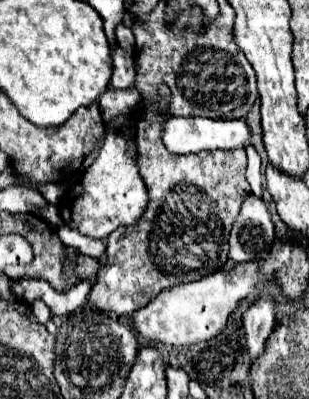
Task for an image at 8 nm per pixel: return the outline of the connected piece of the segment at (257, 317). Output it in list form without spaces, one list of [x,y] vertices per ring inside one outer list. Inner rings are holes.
[[[258,298],[244,314],[242,314],[242,328],[246,336],[246,346],[250,360],[254,362],[258,354],[262,354],[268,336],[272,334],[274,322],[274,302],[268,298]]]

